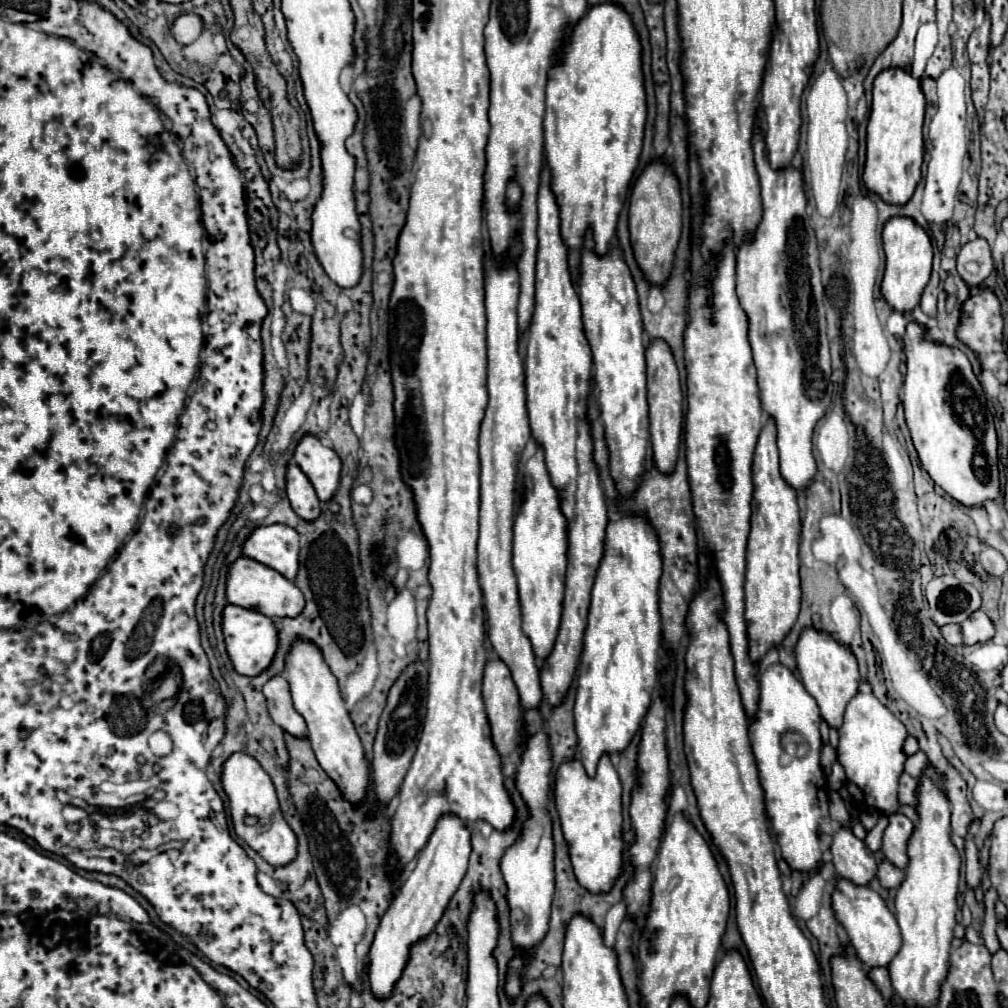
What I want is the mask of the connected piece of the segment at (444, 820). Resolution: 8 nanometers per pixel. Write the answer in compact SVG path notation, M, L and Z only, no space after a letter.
M443 814L425 850L421 850L419 854L415 870L405 880L403 888L395 894L389 910L383 914L381 924L375 932L375 940L369 950L369 970L367 970L371 994L375 998L387 1000L393 994L395 984L411 958L411 948L437 928L437 922L441 920L453 894L457 892L461 880L467 874L469 856L471 856L471 830L467 822L457 818L455 814Z

